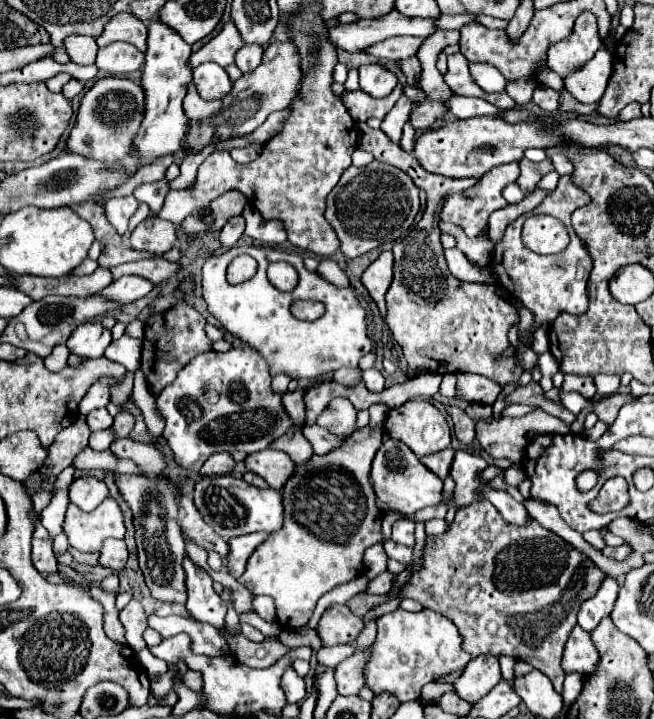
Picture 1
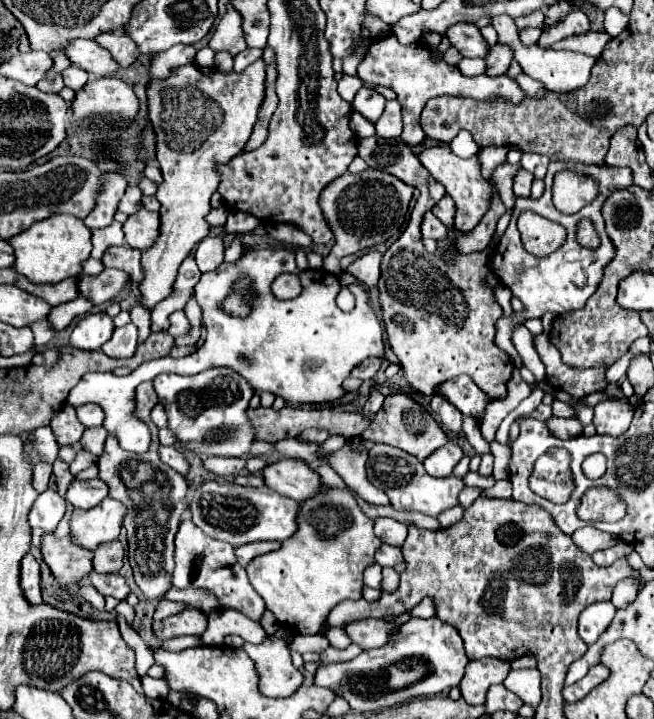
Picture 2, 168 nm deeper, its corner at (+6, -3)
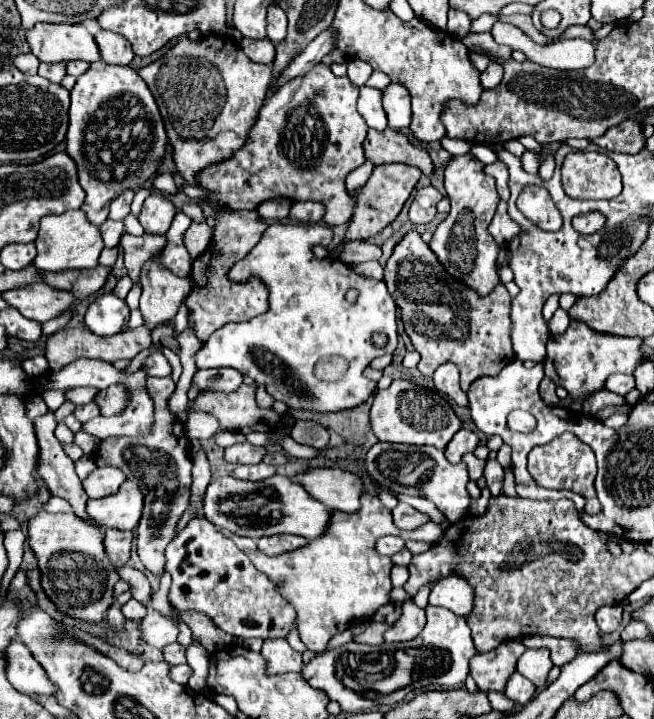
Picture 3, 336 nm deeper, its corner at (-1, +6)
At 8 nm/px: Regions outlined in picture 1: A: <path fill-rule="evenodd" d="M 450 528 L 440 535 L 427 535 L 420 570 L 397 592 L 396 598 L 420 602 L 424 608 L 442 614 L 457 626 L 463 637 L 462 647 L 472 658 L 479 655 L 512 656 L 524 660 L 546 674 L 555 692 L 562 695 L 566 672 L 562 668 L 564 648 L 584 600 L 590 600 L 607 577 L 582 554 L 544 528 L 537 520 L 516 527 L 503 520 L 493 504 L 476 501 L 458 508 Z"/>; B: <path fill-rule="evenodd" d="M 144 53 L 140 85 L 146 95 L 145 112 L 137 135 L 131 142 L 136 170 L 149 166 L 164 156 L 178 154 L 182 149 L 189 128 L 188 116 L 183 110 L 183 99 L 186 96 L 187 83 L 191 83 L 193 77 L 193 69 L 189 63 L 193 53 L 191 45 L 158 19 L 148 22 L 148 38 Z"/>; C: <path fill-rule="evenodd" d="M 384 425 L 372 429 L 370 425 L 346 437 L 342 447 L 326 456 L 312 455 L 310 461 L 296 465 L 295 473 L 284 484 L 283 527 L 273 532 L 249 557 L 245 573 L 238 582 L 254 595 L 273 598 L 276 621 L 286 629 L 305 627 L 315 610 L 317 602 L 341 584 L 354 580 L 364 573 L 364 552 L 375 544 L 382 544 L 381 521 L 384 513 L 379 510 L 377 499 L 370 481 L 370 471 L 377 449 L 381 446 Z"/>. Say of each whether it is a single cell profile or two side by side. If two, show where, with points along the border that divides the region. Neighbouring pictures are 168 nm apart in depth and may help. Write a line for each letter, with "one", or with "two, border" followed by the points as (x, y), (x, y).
A: one
B: one
C: one

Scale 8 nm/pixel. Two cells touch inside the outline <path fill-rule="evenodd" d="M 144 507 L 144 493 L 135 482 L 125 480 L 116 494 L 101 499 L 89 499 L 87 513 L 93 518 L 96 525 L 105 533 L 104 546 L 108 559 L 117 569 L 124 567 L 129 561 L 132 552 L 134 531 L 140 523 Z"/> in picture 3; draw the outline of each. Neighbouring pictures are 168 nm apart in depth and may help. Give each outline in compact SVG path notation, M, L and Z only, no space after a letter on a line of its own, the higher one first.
M127 479L116 494L89 499L87 513L103 532L110 528L134 532L140 523L143 507L143 490Z
M110 528L105 530L104 533L104 546L107 550L108 559L111 559L112 564L117 566L119 570L129 561L133 547L134 532Z

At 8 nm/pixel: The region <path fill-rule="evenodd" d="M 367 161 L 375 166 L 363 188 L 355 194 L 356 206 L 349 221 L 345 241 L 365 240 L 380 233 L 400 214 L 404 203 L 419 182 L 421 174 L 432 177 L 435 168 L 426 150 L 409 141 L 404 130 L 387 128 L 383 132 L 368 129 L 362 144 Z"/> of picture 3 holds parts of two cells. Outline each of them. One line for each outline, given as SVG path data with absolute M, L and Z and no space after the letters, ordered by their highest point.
M387 128L383 132L368 129L362 144L367 161L373 166L388 163L403 163L418 167L421 174L432 177L435 168L426 150L409 141L404 130Z
M388 163L374 168L370 179L355 194L356 206L349 221L345 241L365 240L380 233L400 214L404 203L410 197L413 188L419 182L421 170L409 164Z

